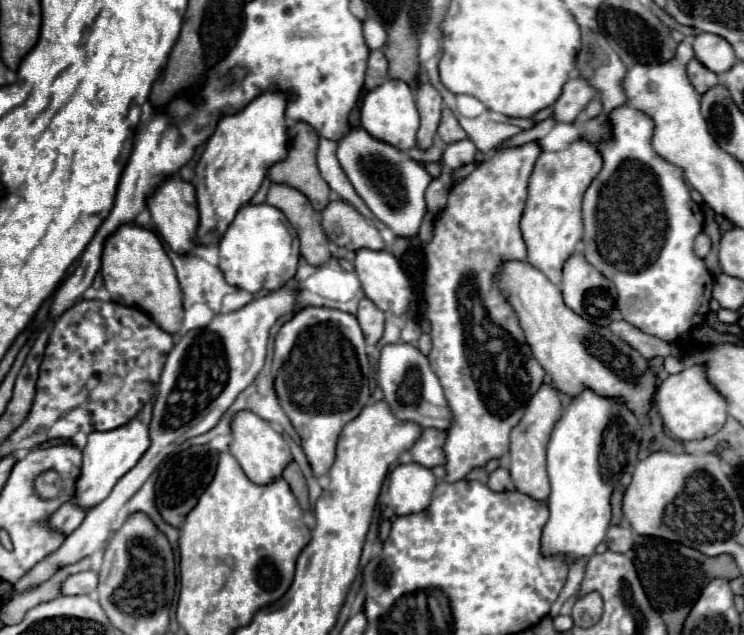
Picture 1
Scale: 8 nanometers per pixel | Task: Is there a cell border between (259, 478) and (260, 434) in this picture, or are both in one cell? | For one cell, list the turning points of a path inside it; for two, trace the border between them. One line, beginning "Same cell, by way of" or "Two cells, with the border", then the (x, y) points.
Same cell, by way of (259, 456)

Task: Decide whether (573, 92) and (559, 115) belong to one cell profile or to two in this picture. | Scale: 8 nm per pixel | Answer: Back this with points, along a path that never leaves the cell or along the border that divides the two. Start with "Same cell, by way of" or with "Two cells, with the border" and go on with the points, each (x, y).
Same cell, by way of (560, 108)

